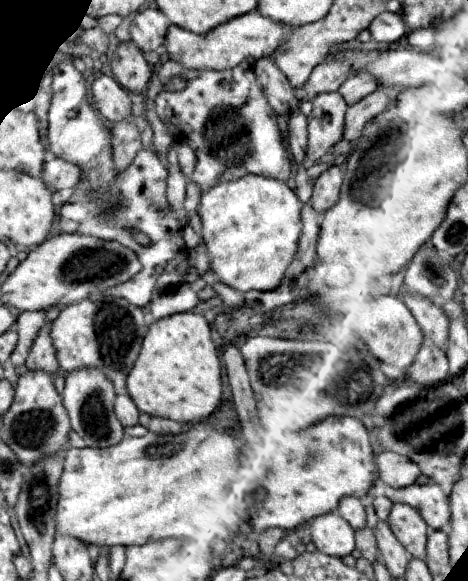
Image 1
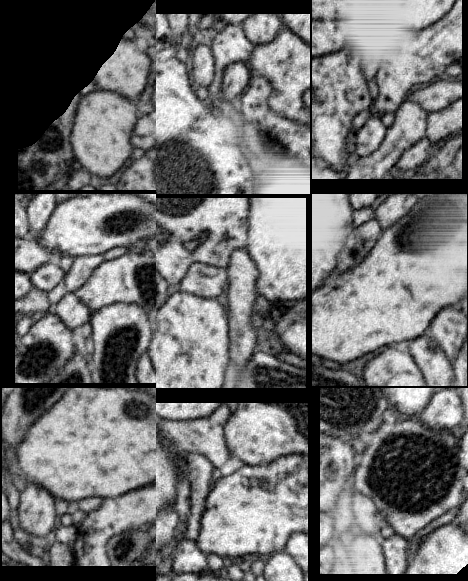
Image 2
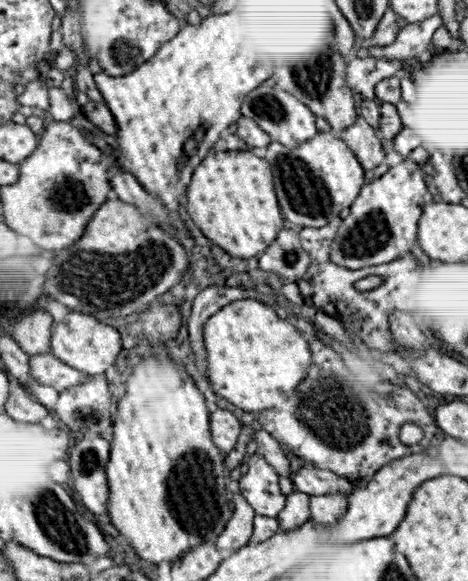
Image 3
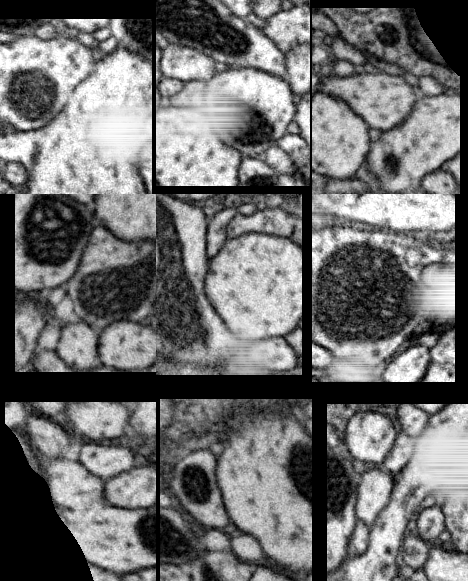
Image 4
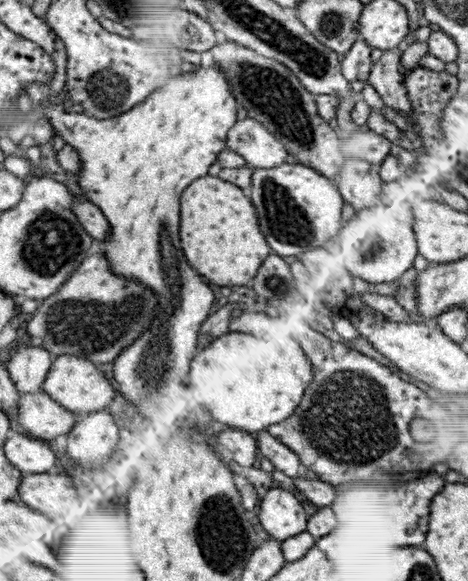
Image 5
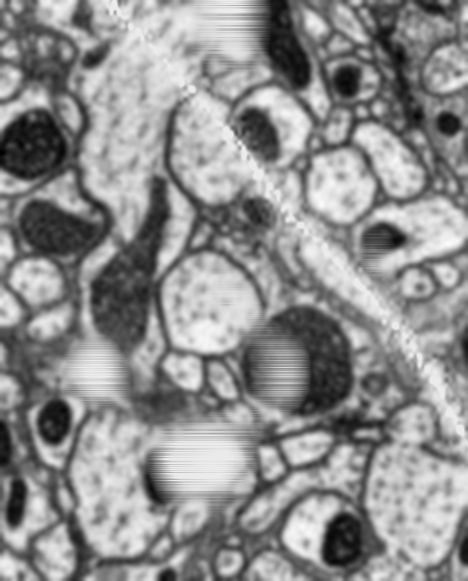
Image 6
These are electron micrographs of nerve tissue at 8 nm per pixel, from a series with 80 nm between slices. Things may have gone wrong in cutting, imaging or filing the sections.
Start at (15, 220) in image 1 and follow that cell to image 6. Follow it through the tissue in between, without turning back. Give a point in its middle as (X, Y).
(401, 176)

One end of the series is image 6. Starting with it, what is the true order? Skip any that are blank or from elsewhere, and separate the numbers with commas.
6, 4, 5, 3, 1, 2

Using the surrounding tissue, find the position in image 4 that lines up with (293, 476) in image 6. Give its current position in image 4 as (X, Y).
(437, 417)

